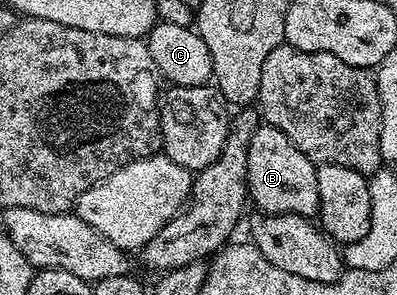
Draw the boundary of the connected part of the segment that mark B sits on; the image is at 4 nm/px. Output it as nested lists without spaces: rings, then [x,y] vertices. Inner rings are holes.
[[[263,123],[252,133],[248,150],[242,153],[244,170],[248,172],[248,196],[260,213],[289,213],[299,217],[315,218],[320,212],[316,162],[312,161],[282,131]]]

